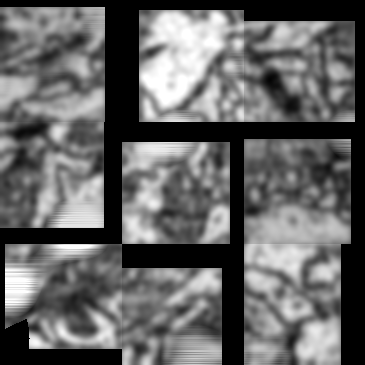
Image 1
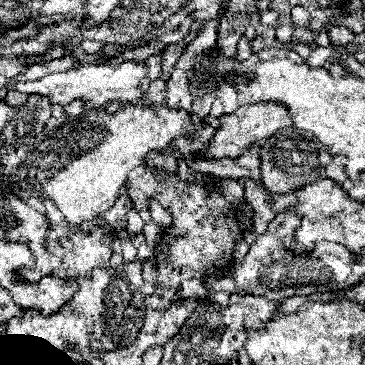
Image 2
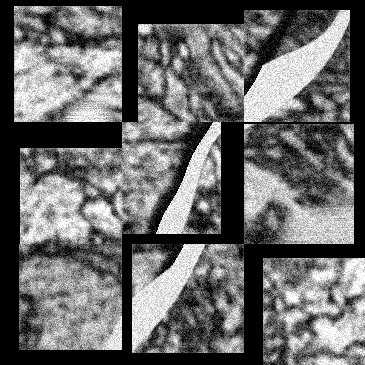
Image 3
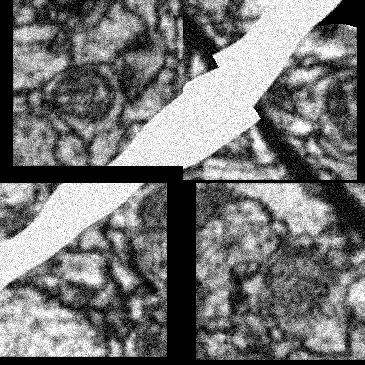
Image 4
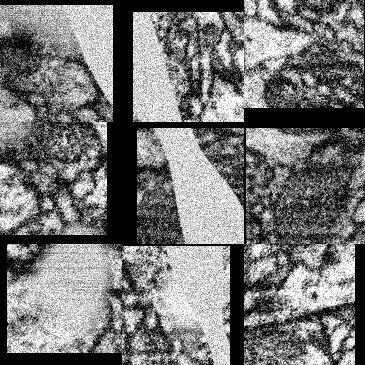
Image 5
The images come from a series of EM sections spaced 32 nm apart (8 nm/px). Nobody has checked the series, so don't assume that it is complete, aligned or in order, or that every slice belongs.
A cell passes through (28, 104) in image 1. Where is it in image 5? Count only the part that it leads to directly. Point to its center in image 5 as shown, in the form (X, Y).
(254, 41)

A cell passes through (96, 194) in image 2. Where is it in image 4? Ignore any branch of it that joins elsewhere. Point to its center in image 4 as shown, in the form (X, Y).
(312, 195)

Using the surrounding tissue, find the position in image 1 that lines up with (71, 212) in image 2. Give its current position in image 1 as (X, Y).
(161, 98)

